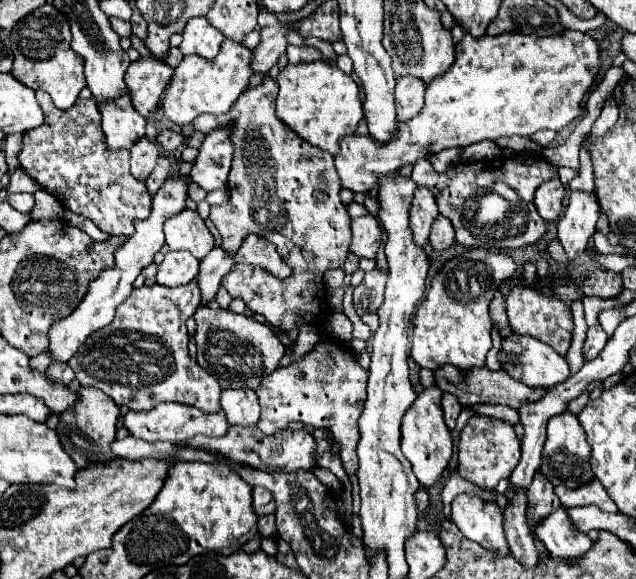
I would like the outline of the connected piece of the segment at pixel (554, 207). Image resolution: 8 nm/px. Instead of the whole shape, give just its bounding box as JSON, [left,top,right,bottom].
[534,178,564,222]

